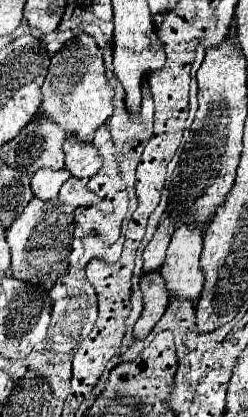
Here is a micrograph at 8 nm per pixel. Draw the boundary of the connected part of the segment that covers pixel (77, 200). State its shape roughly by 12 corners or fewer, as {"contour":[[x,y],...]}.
{"contour":[[83,178],[61,186],[61,202],[73,208],[97,204]]}

